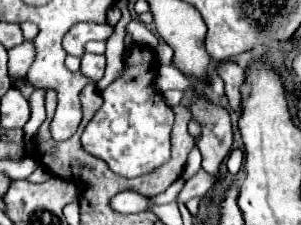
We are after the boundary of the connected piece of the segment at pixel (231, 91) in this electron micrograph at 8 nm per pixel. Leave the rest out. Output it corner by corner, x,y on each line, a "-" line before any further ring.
228,62
228,64
222,64
218,68
218,74
224,80
224,90
226,90
226,96
228,96
228,102
232,106
232,110
240,114
240,110
242,110
240,106
242,106
242,98
244,98
244,92
242,92
244,68

